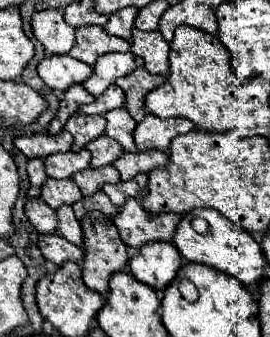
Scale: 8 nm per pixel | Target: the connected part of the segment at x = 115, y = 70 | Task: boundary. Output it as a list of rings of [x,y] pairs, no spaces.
[[[131,52],[105,54],[105,56],[101,56],[101,62],[97,62],[97,66],[93,68],[93,76],[83,86],[85,86],[85,90],[89,90],[89,94],[93,94],[97,98],[107,90],[109,84],[113,84],[117,78],[121,78],[125,74],[131,74],[139,66],[143,66],[143,60]]]

